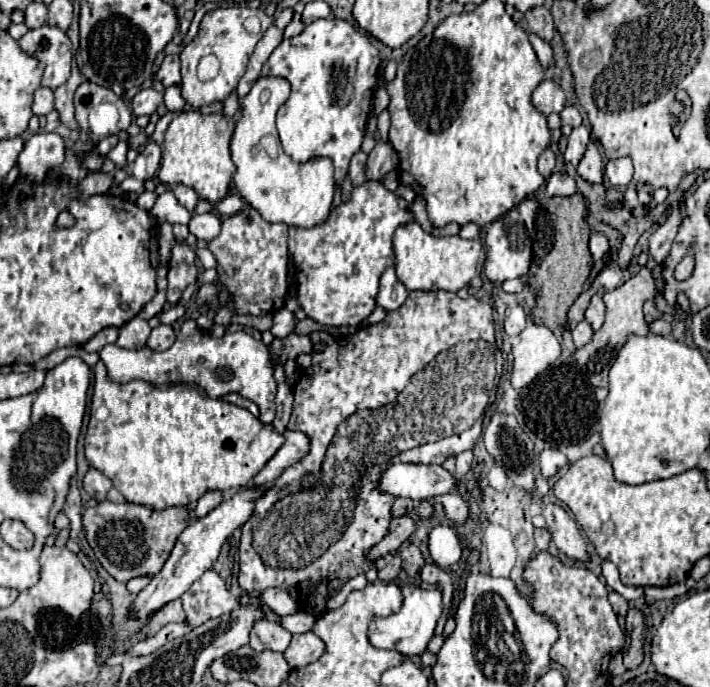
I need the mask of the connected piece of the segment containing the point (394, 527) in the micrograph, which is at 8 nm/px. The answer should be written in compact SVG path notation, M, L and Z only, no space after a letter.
M403 515L403 517L395 517L391 521L391 531L389 535L379 543L375 545L375 549L371 549L371 559L379 559L379 557L385 557L389 553L395 553L403 541L409 539L409 535L417 529L417 521L409 515Z

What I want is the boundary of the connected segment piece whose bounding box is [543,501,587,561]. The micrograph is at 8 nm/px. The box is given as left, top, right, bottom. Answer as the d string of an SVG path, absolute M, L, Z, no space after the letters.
M543 503L543 517L547 521L547 527L553 535L555 545L559 547L561 553L565 553L571 559L585 561L587 551L585 551L585 539L573 521L573 517L557 503Z

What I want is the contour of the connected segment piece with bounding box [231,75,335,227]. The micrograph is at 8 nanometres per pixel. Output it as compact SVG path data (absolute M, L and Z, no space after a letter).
M259 77L251 91L239 99L241 113L231 137L231 157L237 165L233 177L239 195L261 213L265 221L295 227L311 227L323 223L329 215L335 181L329 157L313 157L305 163L293 161L279 143L275 115L289 99L291 85L283 77Z

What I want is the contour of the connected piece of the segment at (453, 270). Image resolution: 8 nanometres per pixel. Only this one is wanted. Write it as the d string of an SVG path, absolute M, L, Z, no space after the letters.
M417 221L401 225L393 235L393 249L397 257L397 277L409 291L415 289L443 289L443 291L459 291L469 285L469 281L477 275L479 259L483 257L483 245L477 239L463 239L461 235L451 237L433 237L423 231Z

